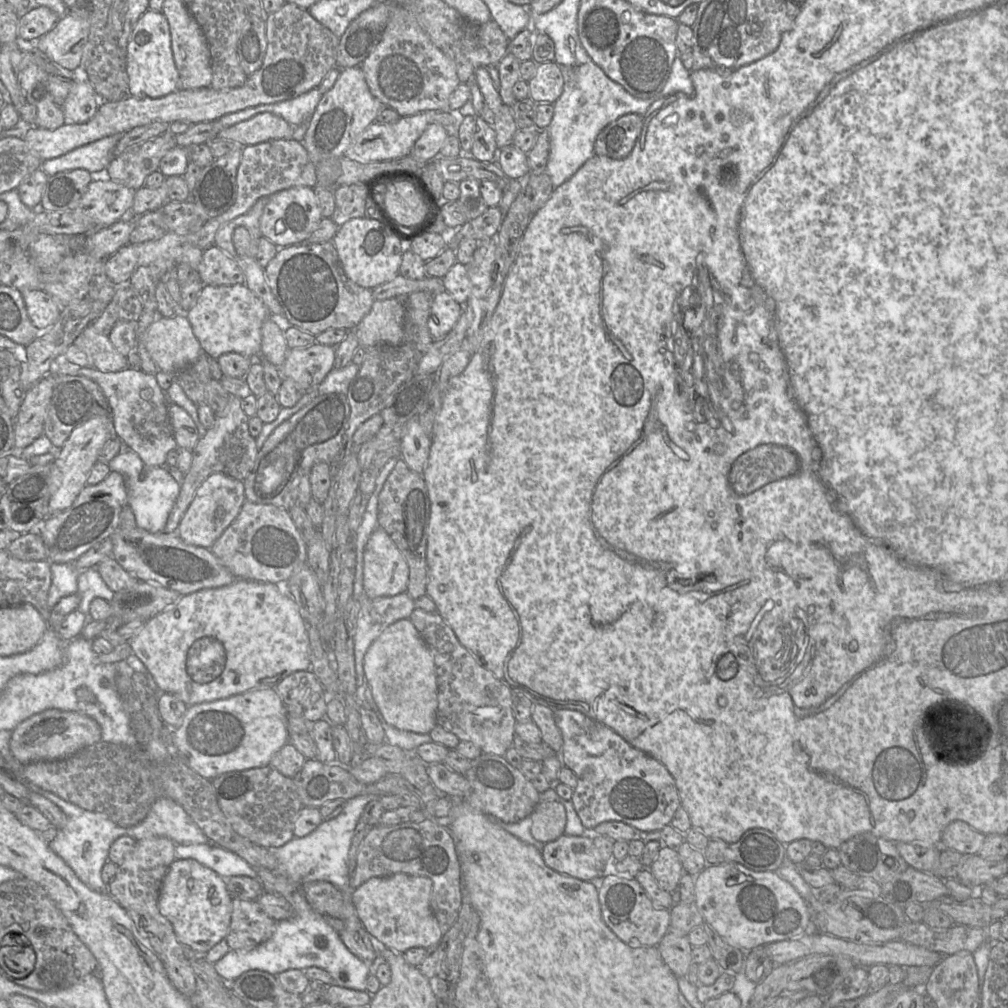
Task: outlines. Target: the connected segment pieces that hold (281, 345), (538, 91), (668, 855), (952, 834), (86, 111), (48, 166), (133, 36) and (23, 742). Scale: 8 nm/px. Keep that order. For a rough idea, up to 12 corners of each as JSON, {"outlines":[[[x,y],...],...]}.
{"outlines":[[[278,319],[261,328],[261,355],[276,367],[286,359],[288,345]],[[552,61],[539,64],[528,84],[535,103],[554,104],[564,78]],[[663,845],[648,869],[669,893],[685,872],[676,848]],[[956,820],[942,831],[940,846],[977,854],[985,835]],[[73,81],[62,104],[64,122],[81,124],[100,101],[89,81]],[[123,134],[42,162],[47,176],[105,169]],[[148,9],[129,36],[129,95],[179,89],[168,21]],[[47,709],[13,731],[21,764],[67,758],[101,741],[75,711]]]}

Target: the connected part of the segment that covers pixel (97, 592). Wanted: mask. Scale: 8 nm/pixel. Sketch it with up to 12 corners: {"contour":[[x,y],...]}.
{"contour":[[97,569],[80,571],[78,609],[93,621],[89,613],[92,600],[99,597],[110,603],[114,592]]}

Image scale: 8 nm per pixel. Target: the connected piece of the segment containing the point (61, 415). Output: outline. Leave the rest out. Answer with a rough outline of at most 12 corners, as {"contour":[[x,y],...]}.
{"contour":[[55,375],[43,434],[62,448],[111,407],[97,383]]}

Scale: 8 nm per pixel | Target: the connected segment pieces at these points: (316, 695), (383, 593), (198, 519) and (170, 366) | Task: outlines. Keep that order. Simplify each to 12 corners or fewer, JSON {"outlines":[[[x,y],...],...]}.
{"outlines":[[[310,669],[274,688],[306,721],[325,718],[327,692]],[[378,526],[365,546],[368,598],[406,592],[409,567]],[[221,472],[197,489],[178,526],[210,549],[246,501],[244,484]],[[184,313],[157,318],[138,342],[172,375],[203,352]]]}

